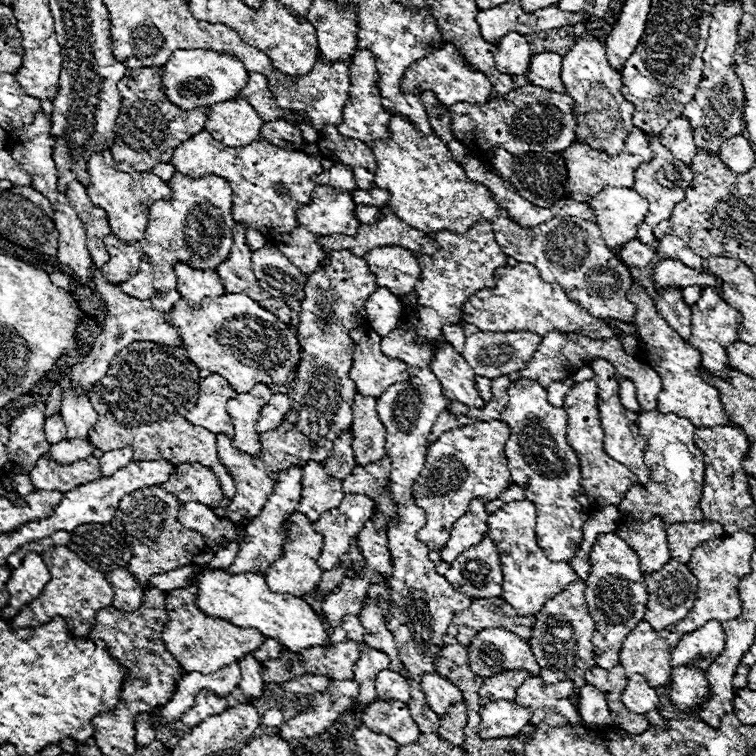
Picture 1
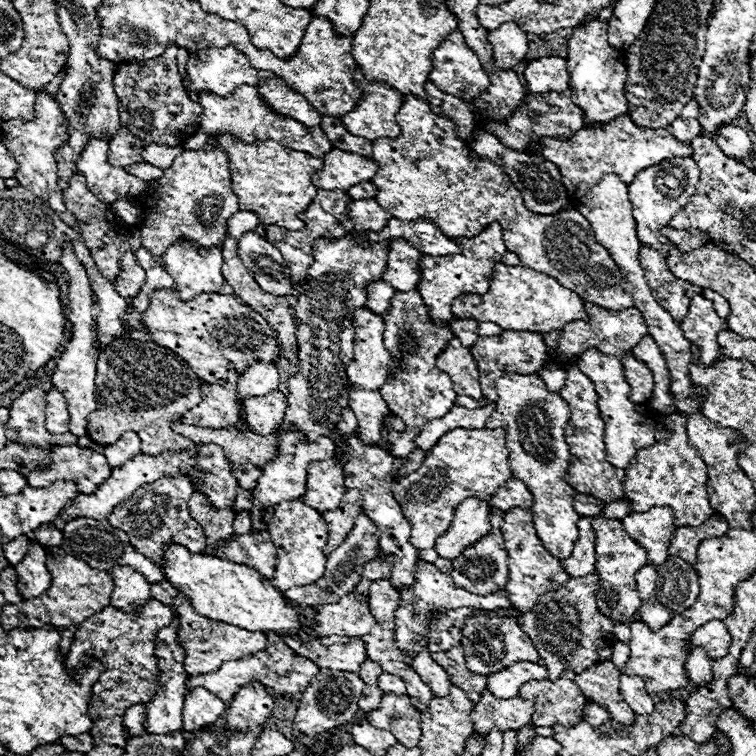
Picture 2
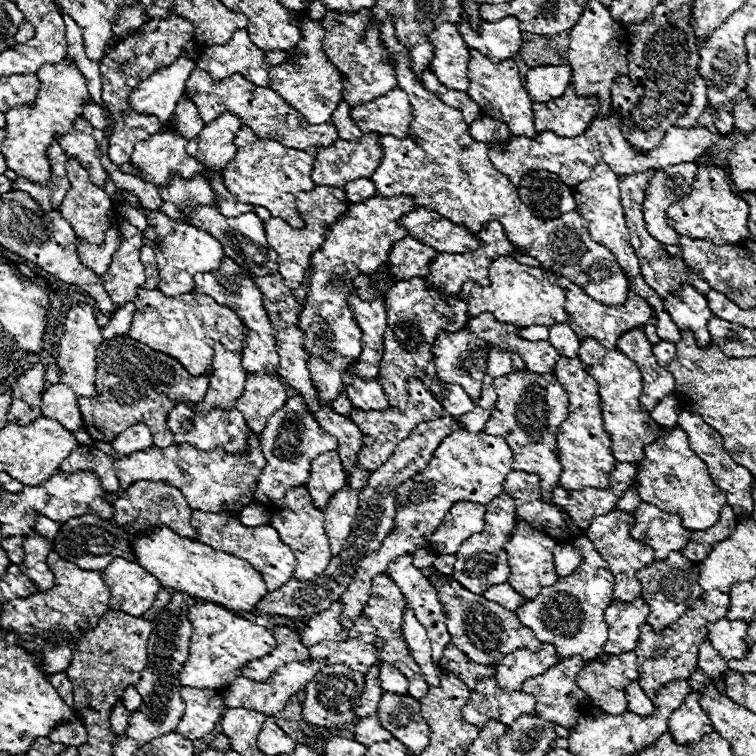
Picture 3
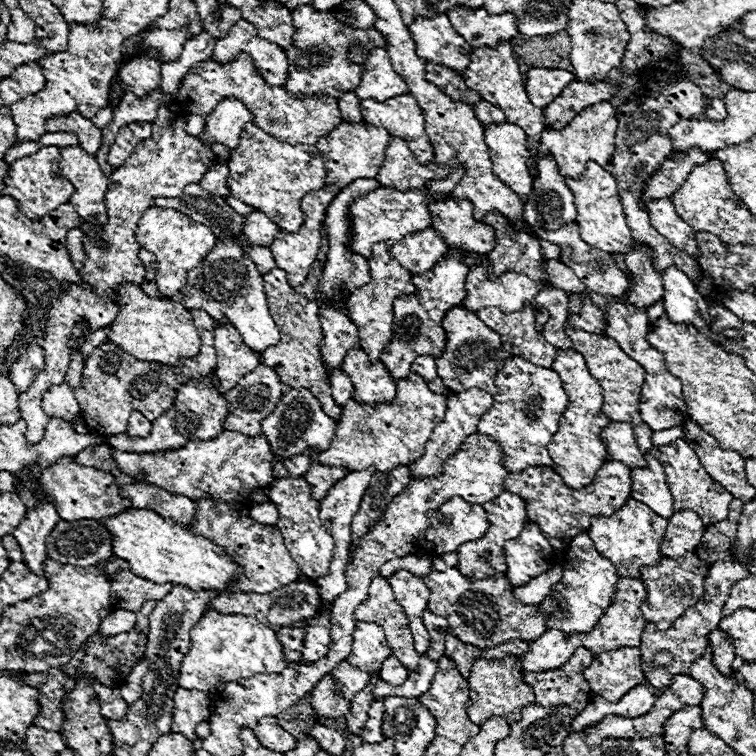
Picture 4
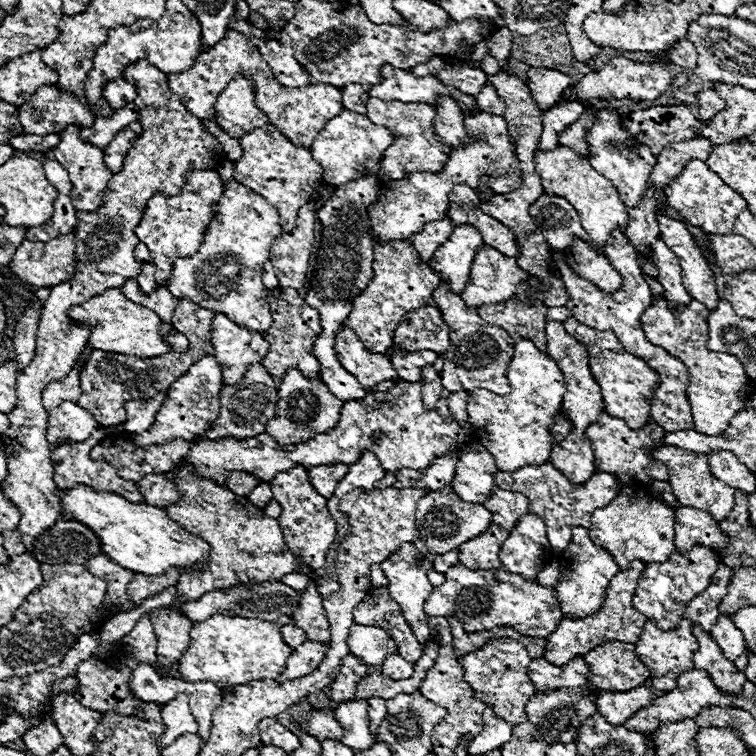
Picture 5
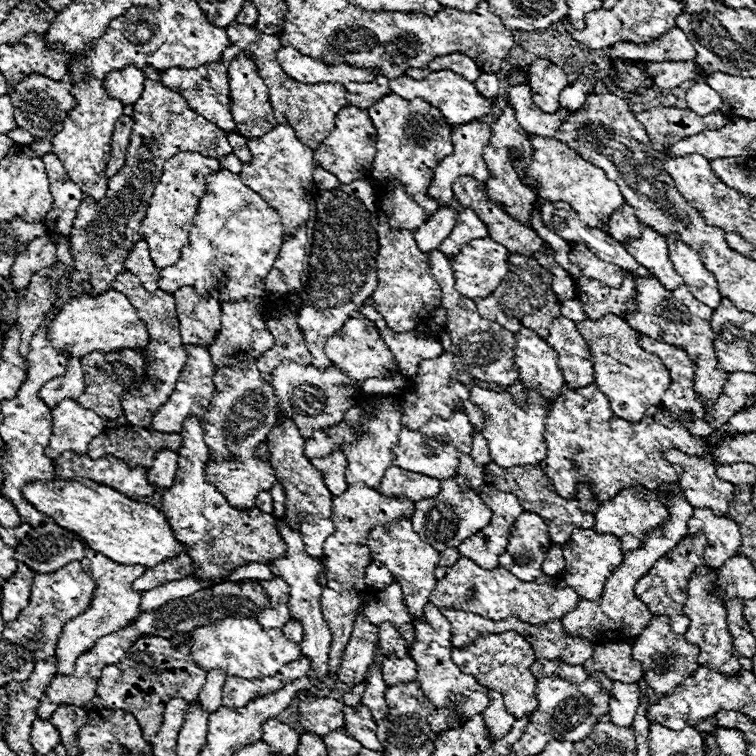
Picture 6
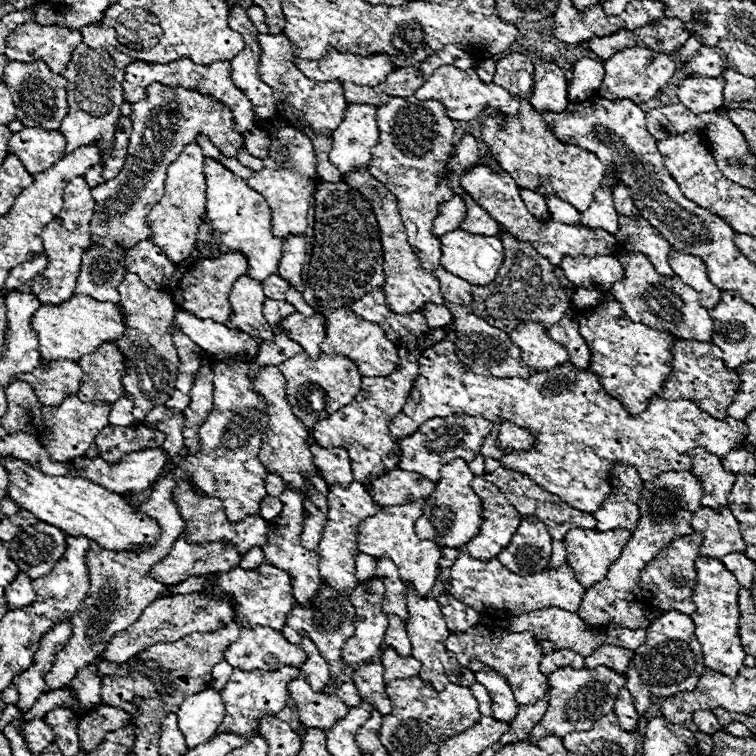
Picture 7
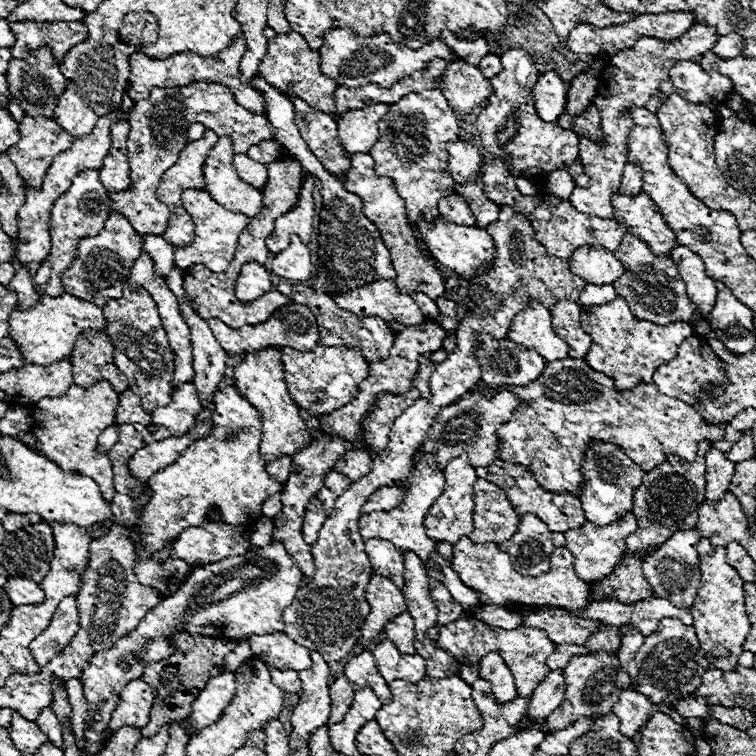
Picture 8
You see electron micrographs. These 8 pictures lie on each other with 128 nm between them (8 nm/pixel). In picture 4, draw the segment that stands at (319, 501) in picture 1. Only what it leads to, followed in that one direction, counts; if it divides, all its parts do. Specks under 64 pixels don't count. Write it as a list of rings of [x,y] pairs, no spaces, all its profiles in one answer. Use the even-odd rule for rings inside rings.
[[[312,464],[312,470],[308,470],[308,474],[304,474],[304,478],[310,484],[310,492],[312,498],[322,500],[328,490],[342,480],[350,470],[344,470],[344,466],[320,466],[320,464]]]

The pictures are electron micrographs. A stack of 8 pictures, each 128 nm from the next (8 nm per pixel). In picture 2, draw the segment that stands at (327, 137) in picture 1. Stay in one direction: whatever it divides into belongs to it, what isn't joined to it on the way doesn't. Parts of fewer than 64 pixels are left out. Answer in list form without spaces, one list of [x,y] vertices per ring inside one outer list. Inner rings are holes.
[[[324,116],[320,126],[322,126],[324,134],[330,138],[330,142],[332,142],[334,148],[356,152],[356,154],[364,154],[366,158],[372,156],[372,142],[366,140],[366,138],[352,136],[344,128],[344,124],[342,124],[342,116]]]

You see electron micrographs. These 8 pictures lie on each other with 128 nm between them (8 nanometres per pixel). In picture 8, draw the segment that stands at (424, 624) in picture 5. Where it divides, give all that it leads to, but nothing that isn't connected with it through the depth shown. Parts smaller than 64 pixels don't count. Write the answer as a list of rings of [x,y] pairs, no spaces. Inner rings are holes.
[[[422,452],[420,462],[416,466],[412,466],[412,476],[404,478],[404,482],[398,482],[398,486],[408,488],[402,502],[388,512],[372,512],[372,514],[360,516],[360,522],[358,522],[360,536],[362,538],[384,538],[384,540],[392,542],[400,552],[412,550],[422,558],[422,562],[428,562],[430,554],[436,550],[436,542],[426,536],[426,530],[424,530],[422,522],[424,522],[424,516],[426,516],[428,508],[444,492],[444,474],[438,468],[434,456],[428,454],[428,452]]]

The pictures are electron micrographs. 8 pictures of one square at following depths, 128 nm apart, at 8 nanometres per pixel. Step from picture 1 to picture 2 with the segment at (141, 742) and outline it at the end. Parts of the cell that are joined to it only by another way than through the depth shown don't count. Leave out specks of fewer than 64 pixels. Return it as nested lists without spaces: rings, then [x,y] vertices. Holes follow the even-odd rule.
[[[136,704],[136,706],[130,706],[124,714],[124,726],[132,732],[132,736],[140,736],[140,734],[146,734],[144,732],[144,718],[146,718],[146,708]]]

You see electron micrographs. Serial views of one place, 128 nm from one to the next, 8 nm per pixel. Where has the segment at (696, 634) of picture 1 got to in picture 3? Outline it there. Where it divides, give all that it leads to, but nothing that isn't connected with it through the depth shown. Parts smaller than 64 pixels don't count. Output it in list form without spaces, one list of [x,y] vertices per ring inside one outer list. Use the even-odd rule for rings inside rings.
[[[722,618],[718,622],[708,624],[708,640],[720,652],[722,658],[742,660],[750,652],[746,644],[748,624],[744,620],[728,620]]]

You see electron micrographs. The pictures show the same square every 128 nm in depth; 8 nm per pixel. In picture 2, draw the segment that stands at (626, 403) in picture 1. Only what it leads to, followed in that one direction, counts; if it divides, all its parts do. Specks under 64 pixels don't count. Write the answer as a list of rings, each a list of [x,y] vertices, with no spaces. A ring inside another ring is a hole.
[[[632,352],[624,354],[622,364],[626,368],[628,384],[632,386],[632,394],[630,394],[632,402],[642,402],[644,404],[652,396],[652,390],[654,390],[652,370],[642,360],[636,360],[636,356]]]

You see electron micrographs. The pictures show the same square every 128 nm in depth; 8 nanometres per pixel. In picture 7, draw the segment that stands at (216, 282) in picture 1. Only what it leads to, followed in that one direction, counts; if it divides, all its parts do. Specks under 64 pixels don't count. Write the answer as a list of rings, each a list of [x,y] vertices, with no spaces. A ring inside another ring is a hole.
[[[196,142],[188,144],[182,150],[182,154],[176,158],[176,162],[172,162],[168,166],[162,200],[148,216],[148,224],[152,228],[150,240],[158,248],[162,248],[168,254],[168,258],[176,264],[180,264],[184,258],[188,258],[188,254],[194,250],[198,220],[206,208],[206,178],[202,172],[204,158],[206,156],[202,152],[202,146],[198,146]]]

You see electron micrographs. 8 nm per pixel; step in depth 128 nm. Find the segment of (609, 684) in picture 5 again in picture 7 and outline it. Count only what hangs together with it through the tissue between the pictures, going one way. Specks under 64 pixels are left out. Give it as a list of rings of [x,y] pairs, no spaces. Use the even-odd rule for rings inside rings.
[[[598,646],[598,650],[594,650],[586,658],[586,666],[596,668],[602,664],[602,666],[612,668],[614,672],[624,674],[630,658],[632,658],[632,650],[624,650],[620,646]]]

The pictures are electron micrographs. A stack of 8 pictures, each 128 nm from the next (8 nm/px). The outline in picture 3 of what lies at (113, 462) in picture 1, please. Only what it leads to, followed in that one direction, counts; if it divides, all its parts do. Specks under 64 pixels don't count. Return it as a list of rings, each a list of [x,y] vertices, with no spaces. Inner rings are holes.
[[[138,422],[136,426],[130,426],[122,434],[118,434],[112,440],[112,446],[118,456],[128,456],[140,450],[148,450],[152,446],[152,434],[148,426],[144,426],[144,422]]]

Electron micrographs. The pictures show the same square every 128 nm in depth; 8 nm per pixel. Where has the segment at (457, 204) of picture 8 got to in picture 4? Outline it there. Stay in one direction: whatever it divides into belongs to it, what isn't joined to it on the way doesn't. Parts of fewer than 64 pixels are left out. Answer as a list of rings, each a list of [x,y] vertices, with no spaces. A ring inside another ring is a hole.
[[[428,228],[420,230],[420,234],[404,236],[390,250],[392,256],[412,274],[424,274],[444,256],[448,246],[434,228]]]

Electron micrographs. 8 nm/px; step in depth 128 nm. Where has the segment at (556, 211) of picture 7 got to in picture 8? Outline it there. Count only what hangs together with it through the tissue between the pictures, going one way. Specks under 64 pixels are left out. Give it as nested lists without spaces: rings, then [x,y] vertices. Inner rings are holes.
[[[566,166],[556,168],[556,170],[548,176],[548,180],[546,180],[546,190],[548,190],[550,194],[558,196],[558,198],[568,200],[570,194],[572,194],[572,190],[574,190],[574,180],[572,180],[570,170],[568,170]]]

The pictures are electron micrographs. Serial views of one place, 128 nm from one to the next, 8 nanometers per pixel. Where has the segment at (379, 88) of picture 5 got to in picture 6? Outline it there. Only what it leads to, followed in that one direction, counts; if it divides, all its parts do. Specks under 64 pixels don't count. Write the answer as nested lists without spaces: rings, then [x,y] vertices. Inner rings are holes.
[[[452,70],[432,72],[424,80],[412,80],[412,78],[406,78],[406,76],[398,76],[396,80],[390,82],[390,88],[392,88],[392,94],[400,94],[406,100],[422,98],[426,102],[432,102],[432,106],[436,106],[444,114],[444,118],[448,118],[450,124],[472,122],[476,118],[482,118],[482,116],[494,112],[494,108],[496,108],[492,100],[478,94],[478,90],[472,82],[468,82],[464,76],[460,76]]]

